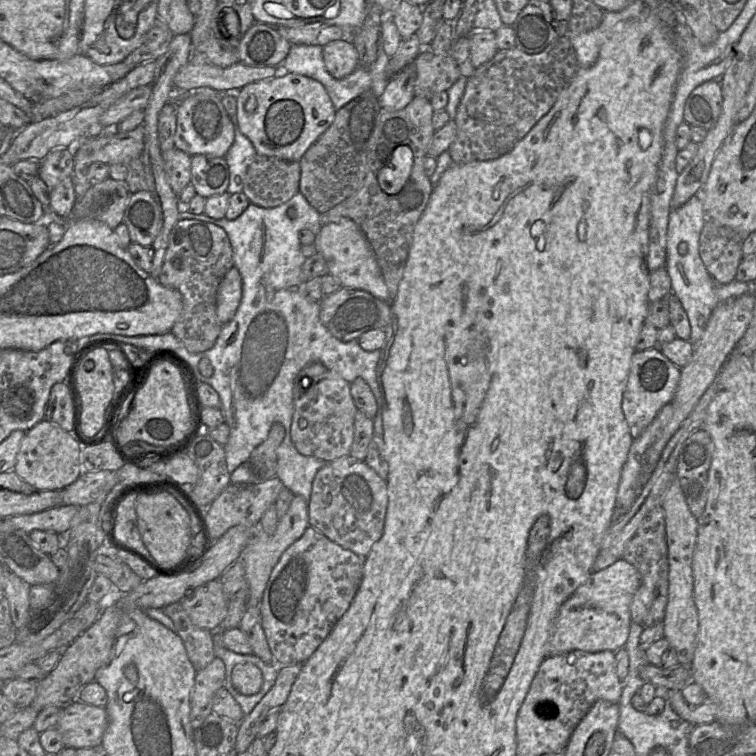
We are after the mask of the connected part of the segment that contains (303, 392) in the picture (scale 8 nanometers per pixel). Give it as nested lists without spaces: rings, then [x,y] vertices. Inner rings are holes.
[[[320,363],[311,364],[303,368],[295,379],[293,390],[294,414],[291,424],[291,439],[299,453],[304,456],[315,457],[325,462],[333,461],[337,458],[350,455],[351,446],[354,438],[354,418],[357,408],[350,393],[350,384],[337,374],[329,371]],[[304,376],[308,376],[312,385],[306,389],[310,382],[302,387],[300,383]]]

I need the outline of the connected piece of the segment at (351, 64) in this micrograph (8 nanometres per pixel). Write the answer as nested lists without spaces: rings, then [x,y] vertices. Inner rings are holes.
[[[350,38],[334,40],[322,47],[324,65],[329,74],[342,79],[359,66],[359,56]]]

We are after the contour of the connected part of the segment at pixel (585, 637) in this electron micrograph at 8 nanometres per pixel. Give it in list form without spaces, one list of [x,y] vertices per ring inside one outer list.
[[[623,559],[605,569],[593,571],[560,606],[546,644],[546,657],[574,650],[599,652],[623,648],[632,622],[630,603],[639,584],[638,570]]]

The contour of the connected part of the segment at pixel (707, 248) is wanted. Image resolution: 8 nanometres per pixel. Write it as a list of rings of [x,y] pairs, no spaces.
[[[706,219],[700,234],[699,254],[708,273],[716,282],[725,285],[735,279],[738,266],[743,258],[742,244],[745,238],[747,235],[741,235],[717,221]]]

